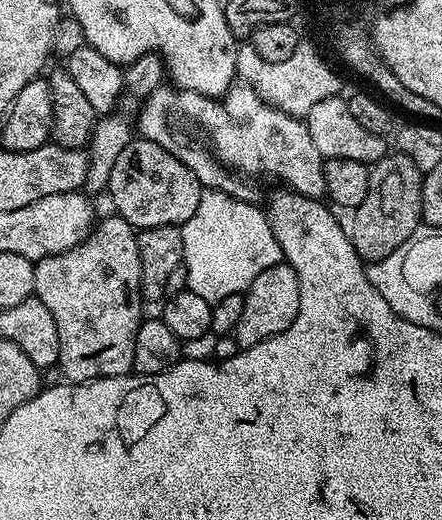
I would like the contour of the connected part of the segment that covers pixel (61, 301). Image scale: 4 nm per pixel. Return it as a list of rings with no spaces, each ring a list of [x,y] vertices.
[[[118,215],[100,218],[82,243],[60,255],[46,255],[35,263],[34,298],[49,309],[57,324],[59,342],[58,366],[63,367],[62,378],[69,383],[88,383],[94,379],[129,375],[133,371],[133,345],[137,329],[145,318],[143,290],[141,289],[141,257],[136,228]]]

